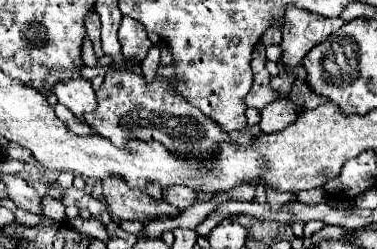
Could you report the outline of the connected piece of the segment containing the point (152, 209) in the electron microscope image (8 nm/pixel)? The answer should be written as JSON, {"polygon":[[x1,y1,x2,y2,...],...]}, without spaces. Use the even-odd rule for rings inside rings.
{"polygon":[[102,181,104,199,118,221,152,221,154,217,178,217,180,209,166,201,156,201,146,193,132,193,124,181]]}

